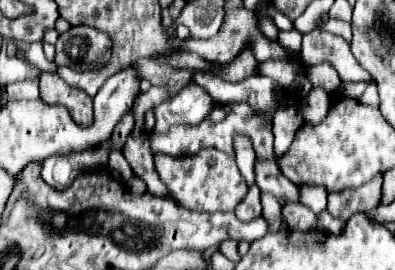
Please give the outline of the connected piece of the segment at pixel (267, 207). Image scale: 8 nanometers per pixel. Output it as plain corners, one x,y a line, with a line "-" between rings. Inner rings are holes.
260,194
260,202
262,202
262,214
264,218
270,222
270,230
274,230
274,226
282,224
282,208
278,204
278,200
272,194

